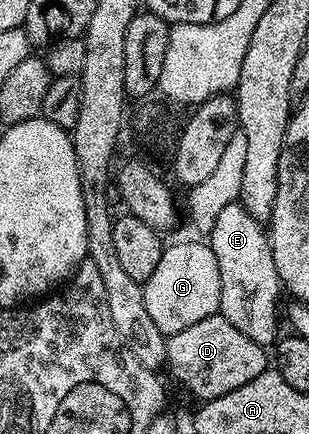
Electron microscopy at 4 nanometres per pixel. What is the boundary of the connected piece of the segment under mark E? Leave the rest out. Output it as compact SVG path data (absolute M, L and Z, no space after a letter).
M236 200L226 205L217 216L217 224L213 224L209 235L209 244L213 248L213 256L217 256L217 268L221 272L219 313L229 320L229 324L233 324L233 328L249 336L249 340L264 348L274 347L281 334L279 318L275 315L281 283L273 264L273 252L264 223L258 222Z

